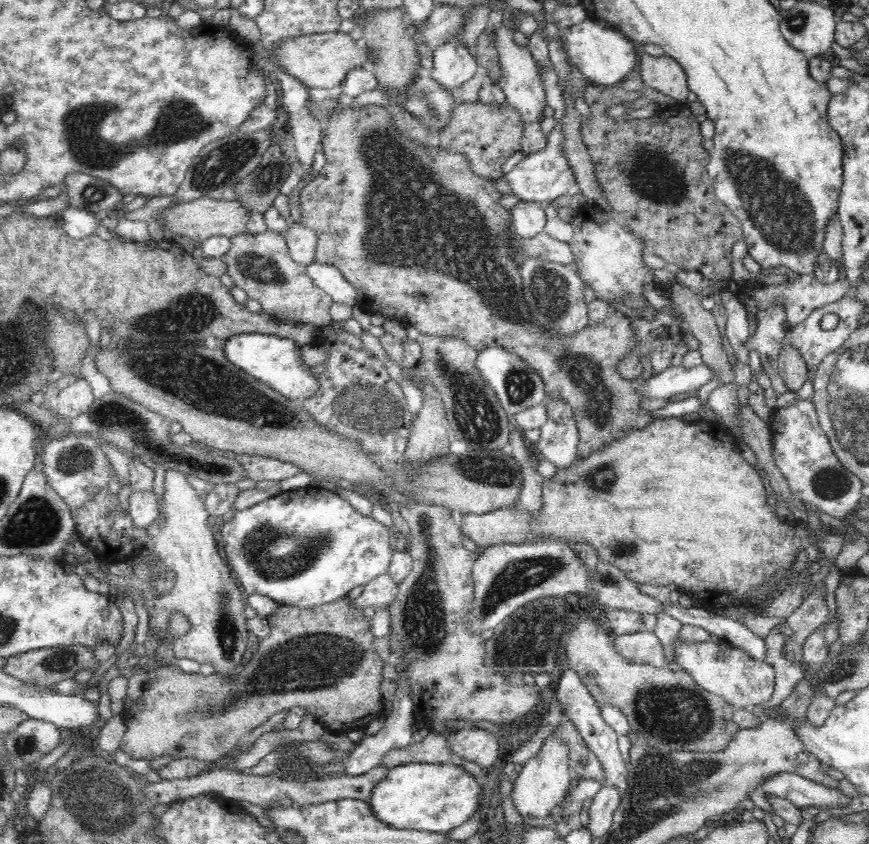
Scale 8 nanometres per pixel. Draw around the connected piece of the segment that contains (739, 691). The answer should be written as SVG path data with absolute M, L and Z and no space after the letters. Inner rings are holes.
M676 640L675 652L681 668L688 671L702 688L722 697L734 708L751 710L772 698L775 689L773 665L770 662L754 660L749 652L734 647L726 640L719 643L684 643Z

